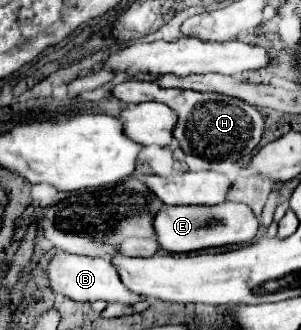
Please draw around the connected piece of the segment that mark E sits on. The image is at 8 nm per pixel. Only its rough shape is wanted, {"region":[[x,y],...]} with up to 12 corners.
{"region":[[163,206],[159,248],[173,254],[251,242],[249,206]]}

